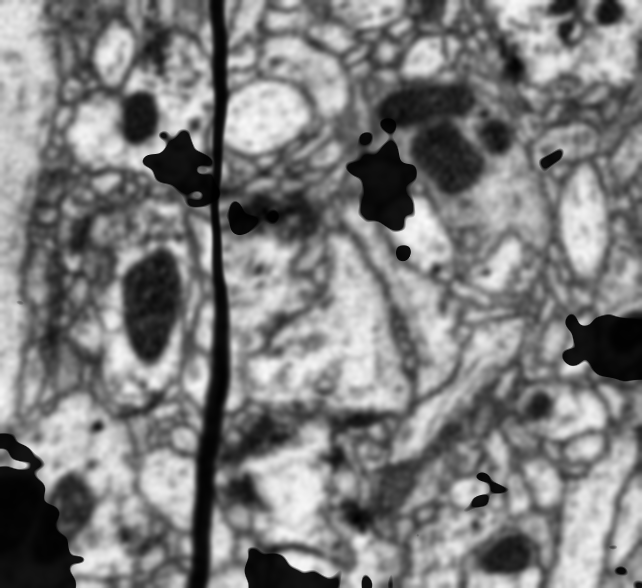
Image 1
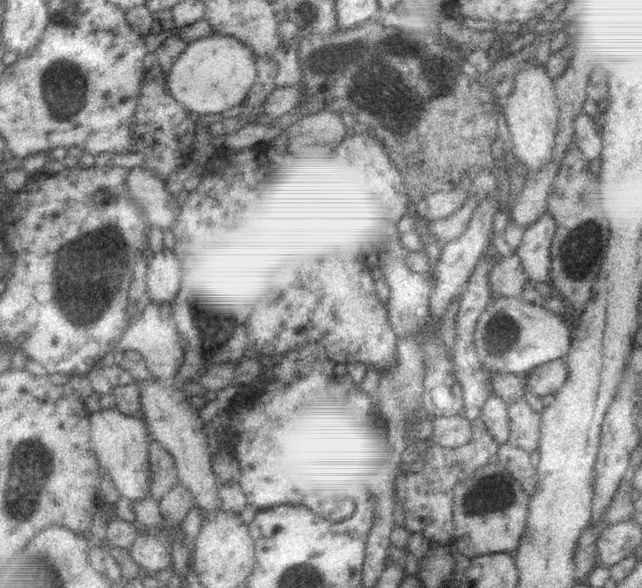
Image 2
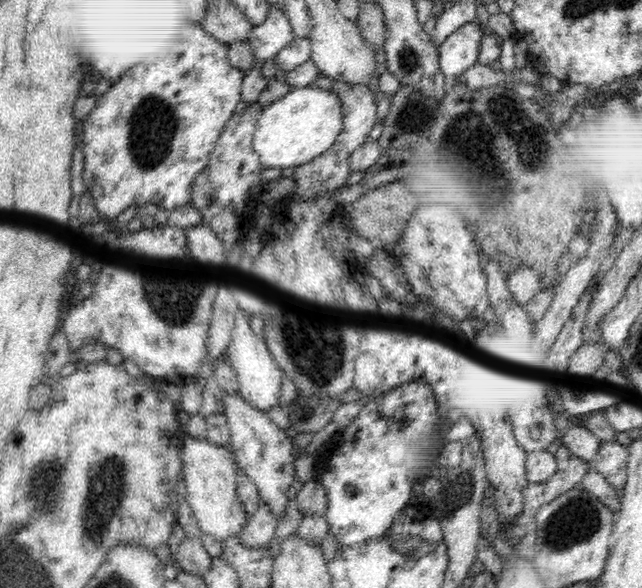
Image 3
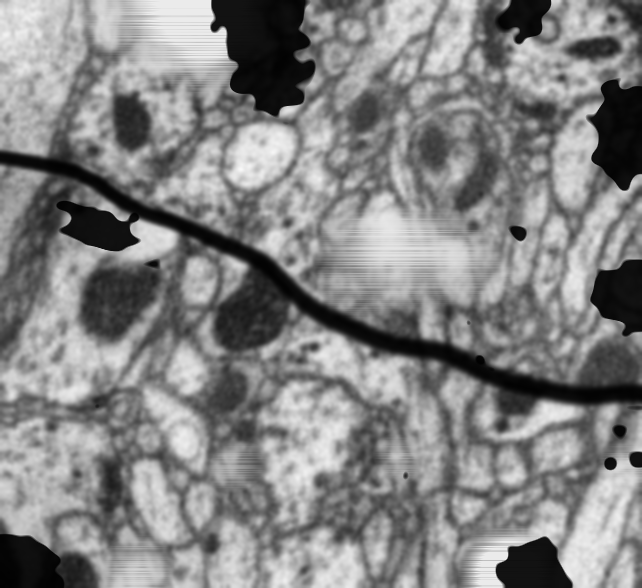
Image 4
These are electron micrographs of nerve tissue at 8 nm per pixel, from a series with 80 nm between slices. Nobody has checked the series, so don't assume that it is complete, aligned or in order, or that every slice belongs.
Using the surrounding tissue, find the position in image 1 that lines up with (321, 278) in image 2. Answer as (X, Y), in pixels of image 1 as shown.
(336, 340)

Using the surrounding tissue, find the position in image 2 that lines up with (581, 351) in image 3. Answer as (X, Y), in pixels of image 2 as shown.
(501, 270)

